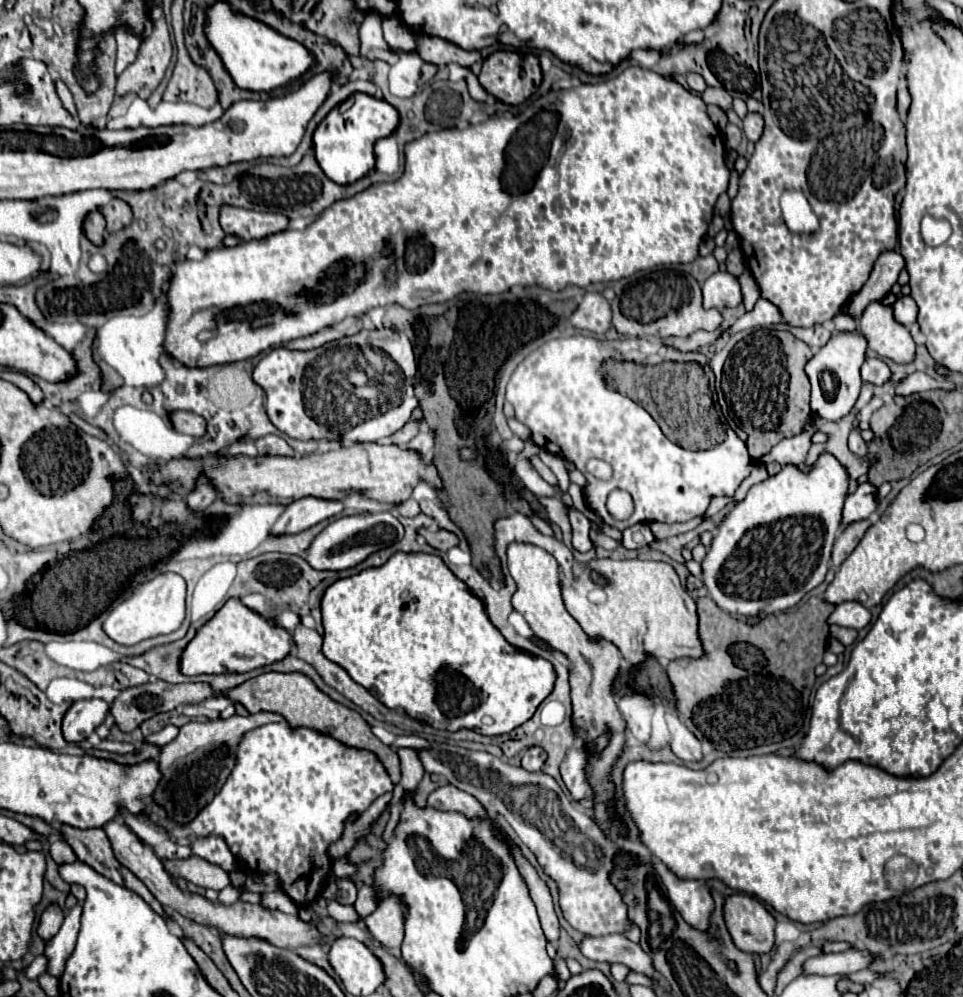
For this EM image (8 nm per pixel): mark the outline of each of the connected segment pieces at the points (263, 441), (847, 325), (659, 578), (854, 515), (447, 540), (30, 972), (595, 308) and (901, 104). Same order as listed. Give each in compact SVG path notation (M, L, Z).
M263 436L255 442L255 446L263 456L293 456L289 444L279 436Z
M841 312L833 318L833 324L835 324L835 328L839 332L855 332L857 330L857 322L853 318L849 318L849 316L843 316Z
M593 558L583 564L571 586L561 582L561 594L567 612L585 628L585 632L593 634L593 638L613 642L633 666L641 664L647 654L669 660L701 656L695 600L681 586L675 570L665 562Z
M871 482L859 484L857 492L849 494L843 508L843 522L851 524L863 518L869 518L877 508L877 488Z
M423 530L423 538L427 540L427 544L439 552L445 552L453 546L457 546L457 536L447 532L447 530L437 530L437 532L429 532L429 530Z
M37 956L37 958L31 962L31 966L25 970L25 976L27 976L29 980L37 980L45 970L47 970L47 958L45 958L45 956Z
M587 292L569 318L573 328L605 334L611 328L611 306L599 292Z
M907 88L899 90L897 93L897 110L900 117L907 117L911 103L911 96Z

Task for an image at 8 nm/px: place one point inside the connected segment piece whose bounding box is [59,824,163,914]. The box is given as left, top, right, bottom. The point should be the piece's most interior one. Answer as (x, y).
(91, 846)

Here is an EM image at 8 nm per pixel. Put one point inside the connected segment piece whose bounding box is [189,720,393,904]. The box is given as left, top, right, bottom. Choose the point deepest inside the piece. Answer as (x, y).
(285, 802)

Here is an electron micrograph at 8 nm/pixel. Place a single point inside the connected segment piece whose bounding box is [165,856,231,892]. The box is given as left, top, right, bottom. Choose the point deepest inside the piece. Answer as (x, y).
(202, 873)

